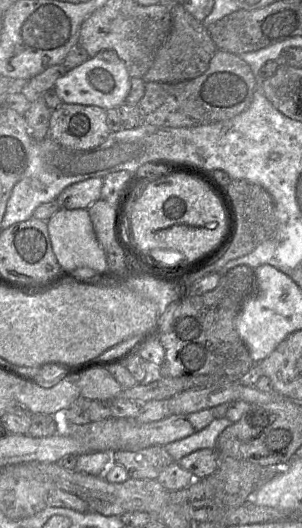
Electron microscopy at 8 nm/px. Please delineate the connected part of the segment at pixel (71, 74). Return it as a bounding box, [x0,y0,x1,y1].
[54,51,131,110]

